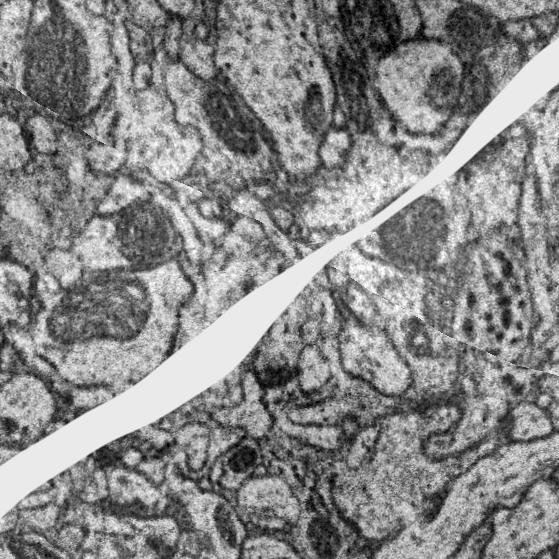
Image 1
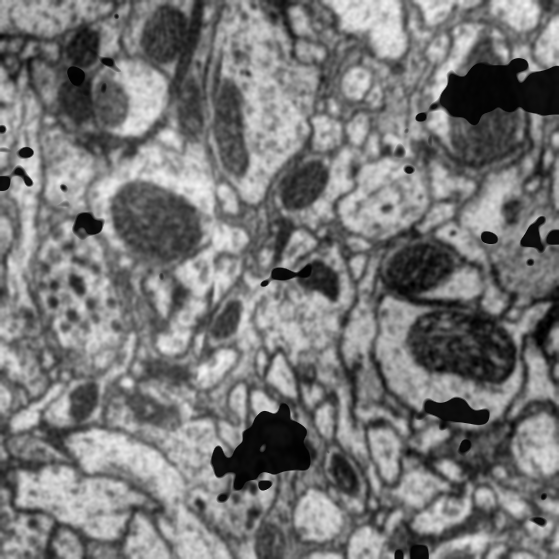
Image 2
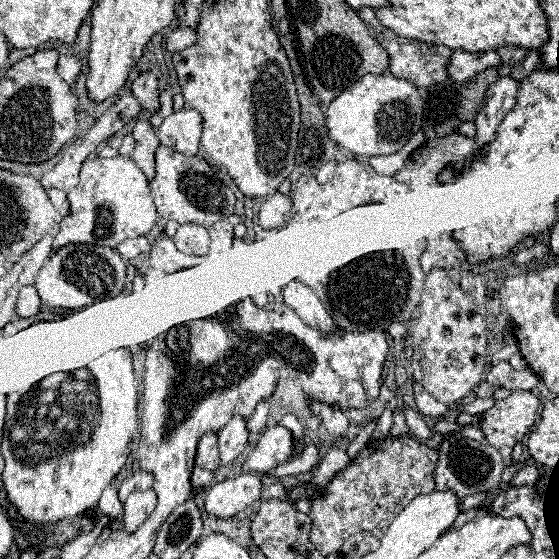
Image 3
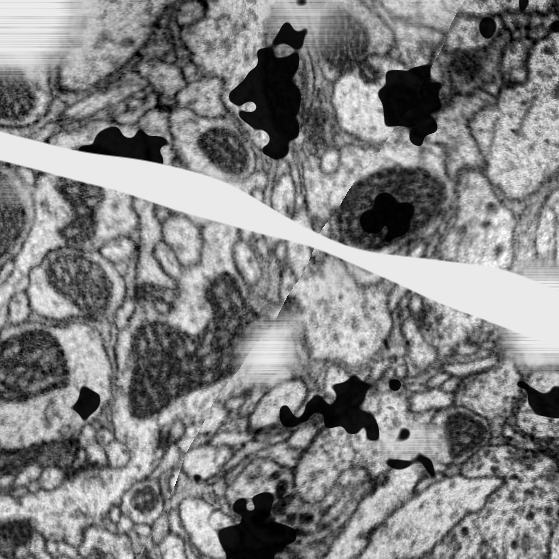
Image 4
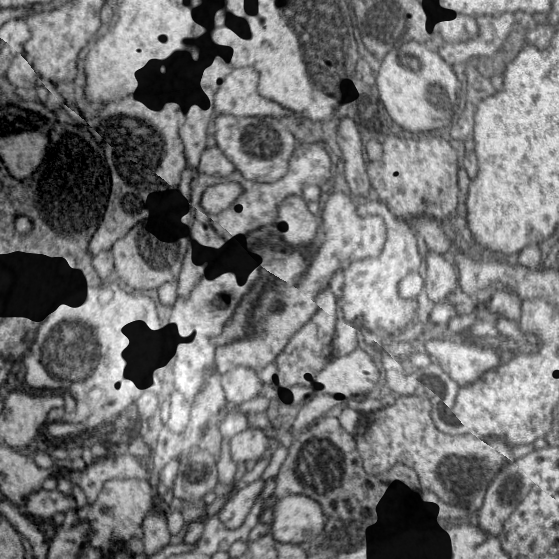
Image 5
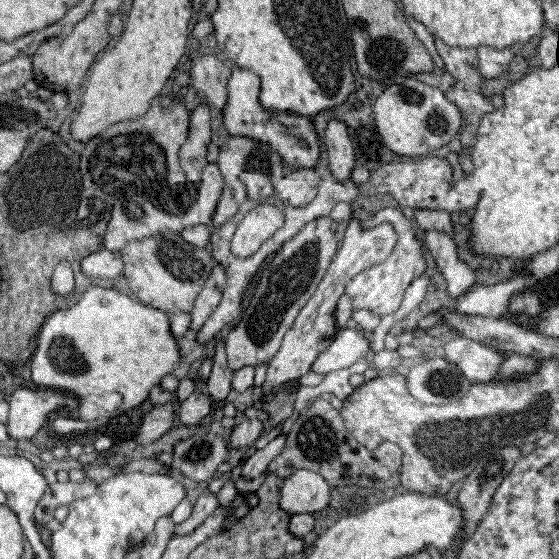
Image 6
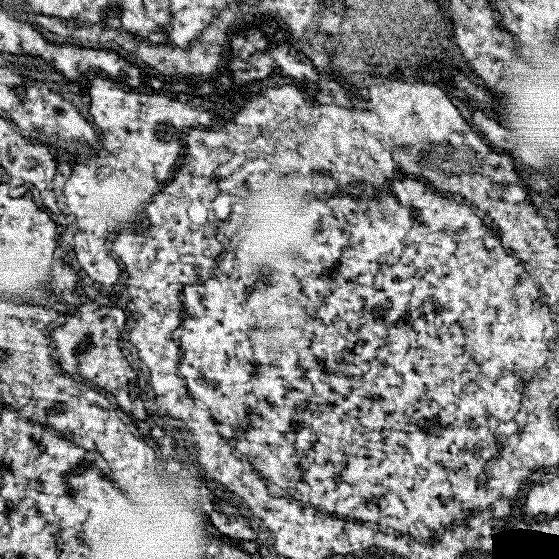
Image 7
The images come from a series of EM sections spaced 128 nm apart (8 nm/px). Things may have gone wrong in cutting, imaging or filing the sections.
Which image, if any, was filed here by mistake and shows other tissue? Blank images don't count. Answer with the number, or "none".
7

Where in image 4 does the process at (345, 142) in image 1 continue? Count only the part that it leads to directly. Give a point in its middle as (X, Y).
(284, 195)

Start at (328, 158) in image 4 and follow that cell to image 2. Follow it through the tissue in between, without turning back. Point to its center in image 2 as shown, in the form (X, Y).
(168, 137)

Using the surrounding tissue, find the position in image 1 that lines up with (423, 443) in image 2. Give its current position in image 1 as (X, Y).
(155, 433)

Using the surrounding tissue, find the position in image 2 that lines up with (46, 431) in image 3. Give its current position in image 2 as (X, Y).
(476, 358)

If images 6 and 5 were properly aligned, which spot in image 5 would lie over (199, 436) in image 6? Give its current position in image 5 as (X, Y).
(185, 449)

